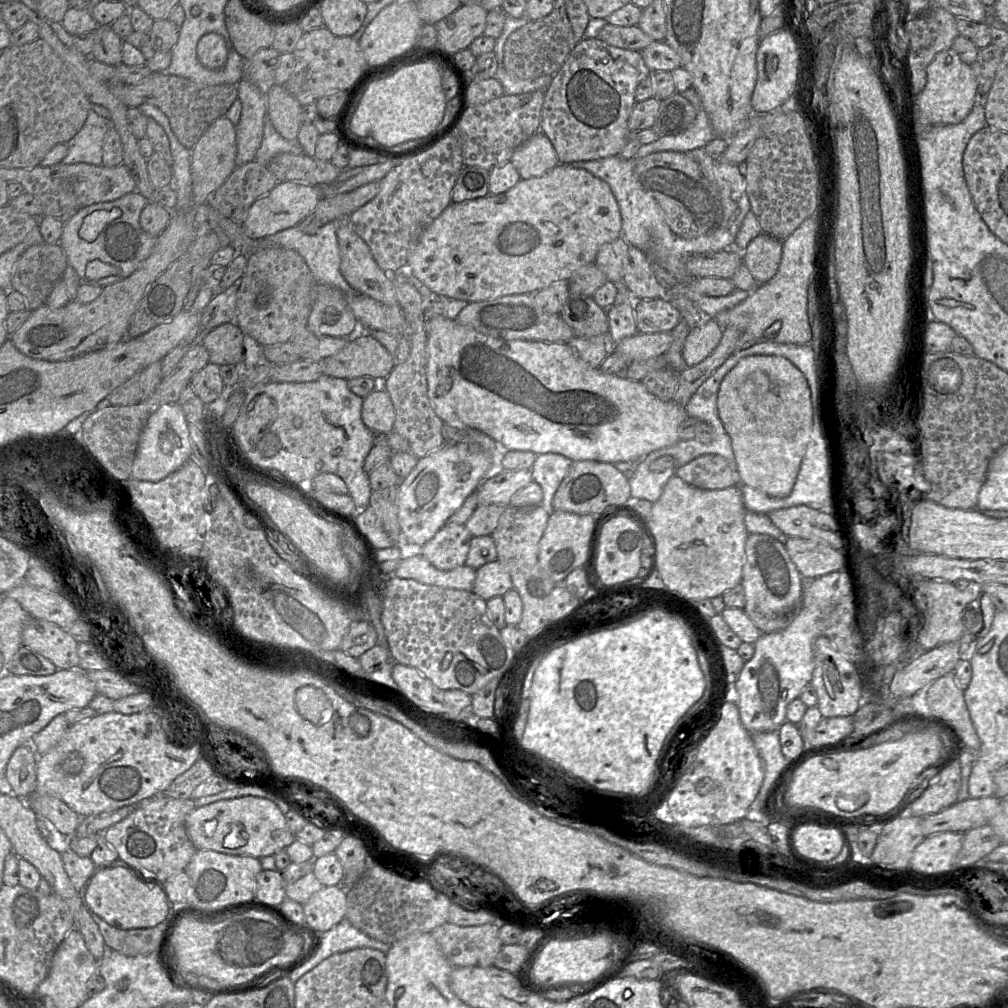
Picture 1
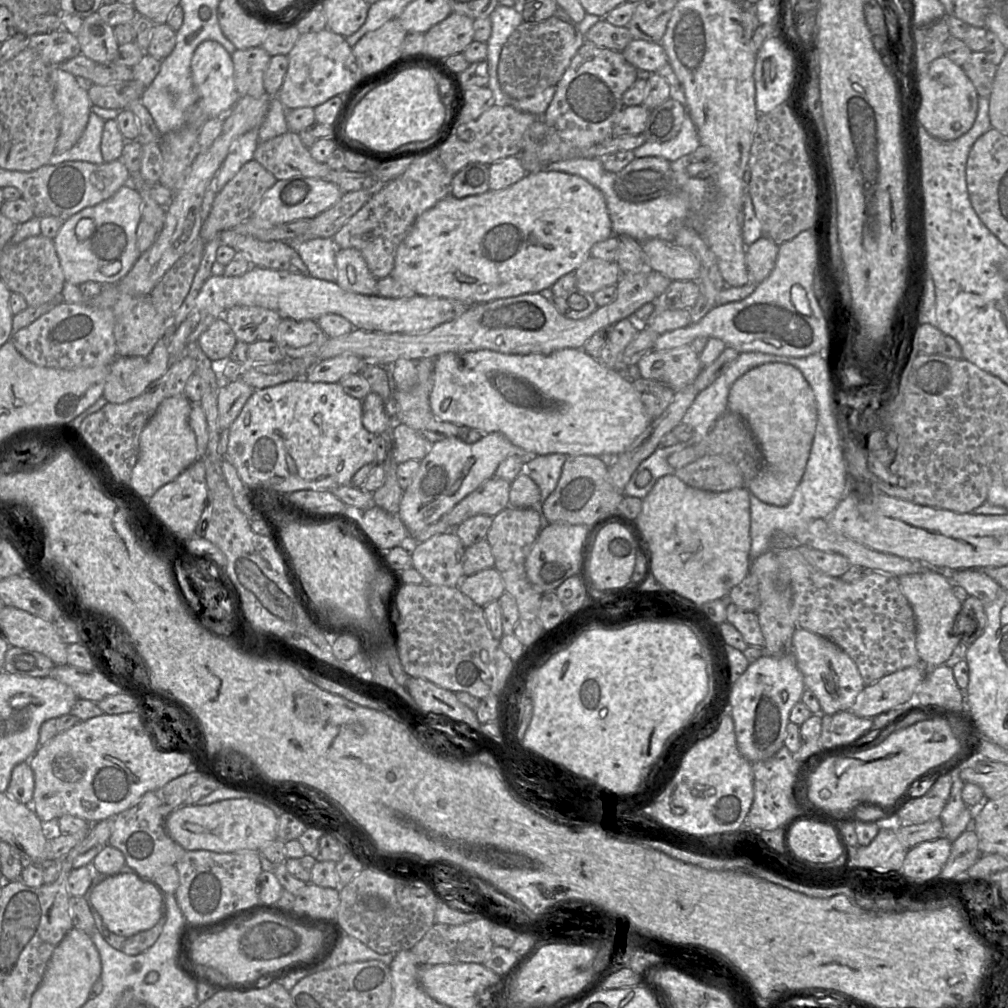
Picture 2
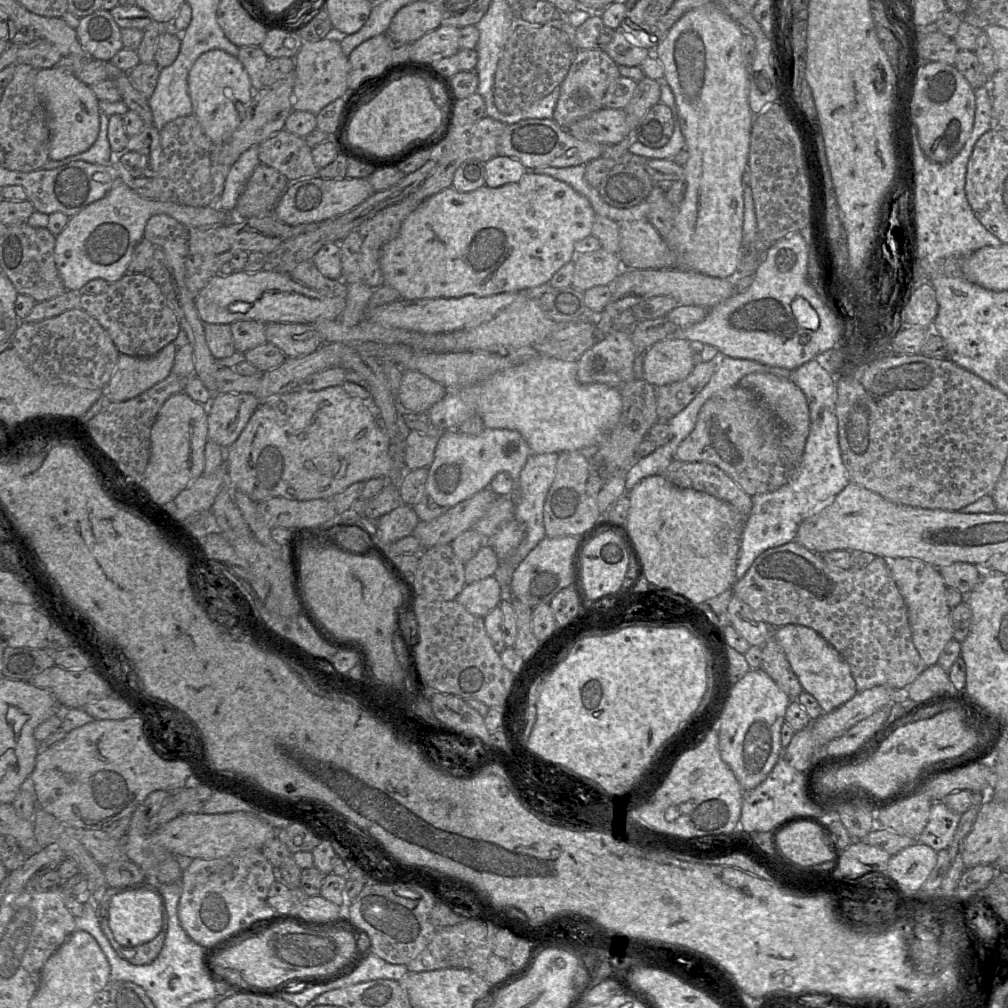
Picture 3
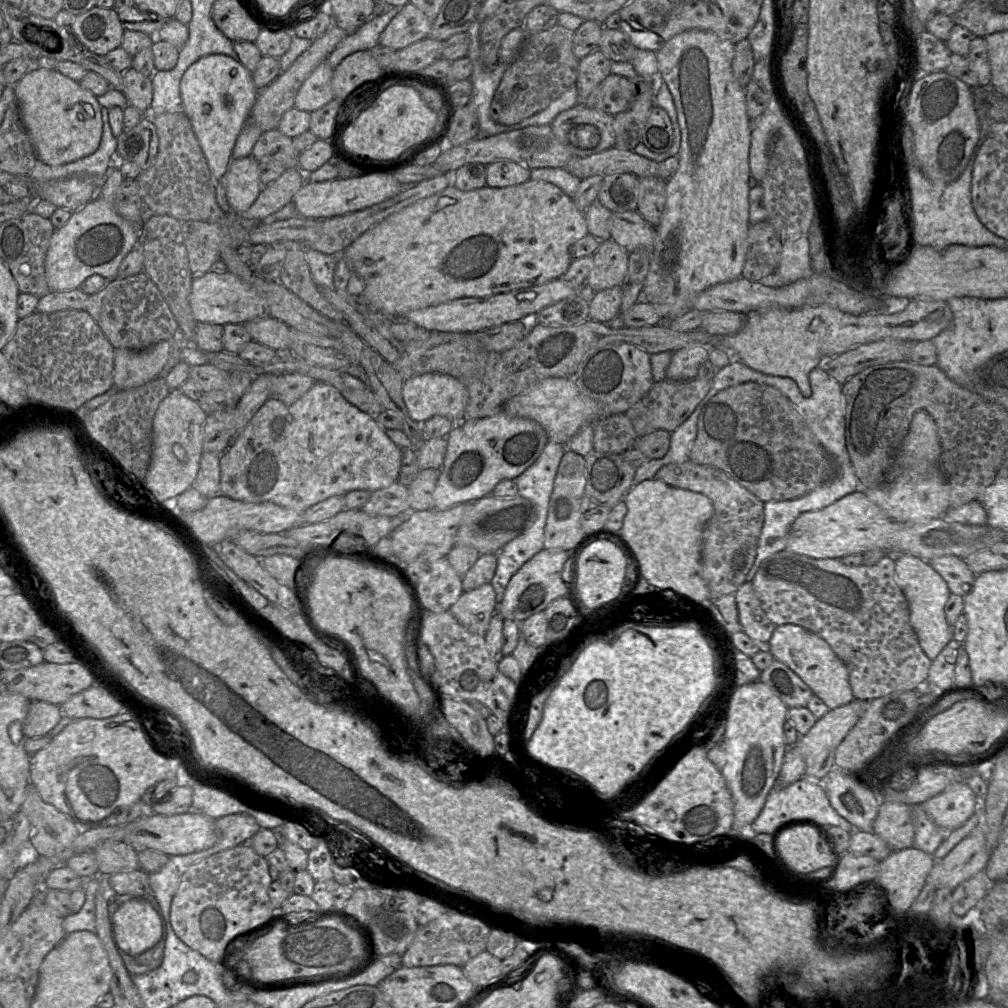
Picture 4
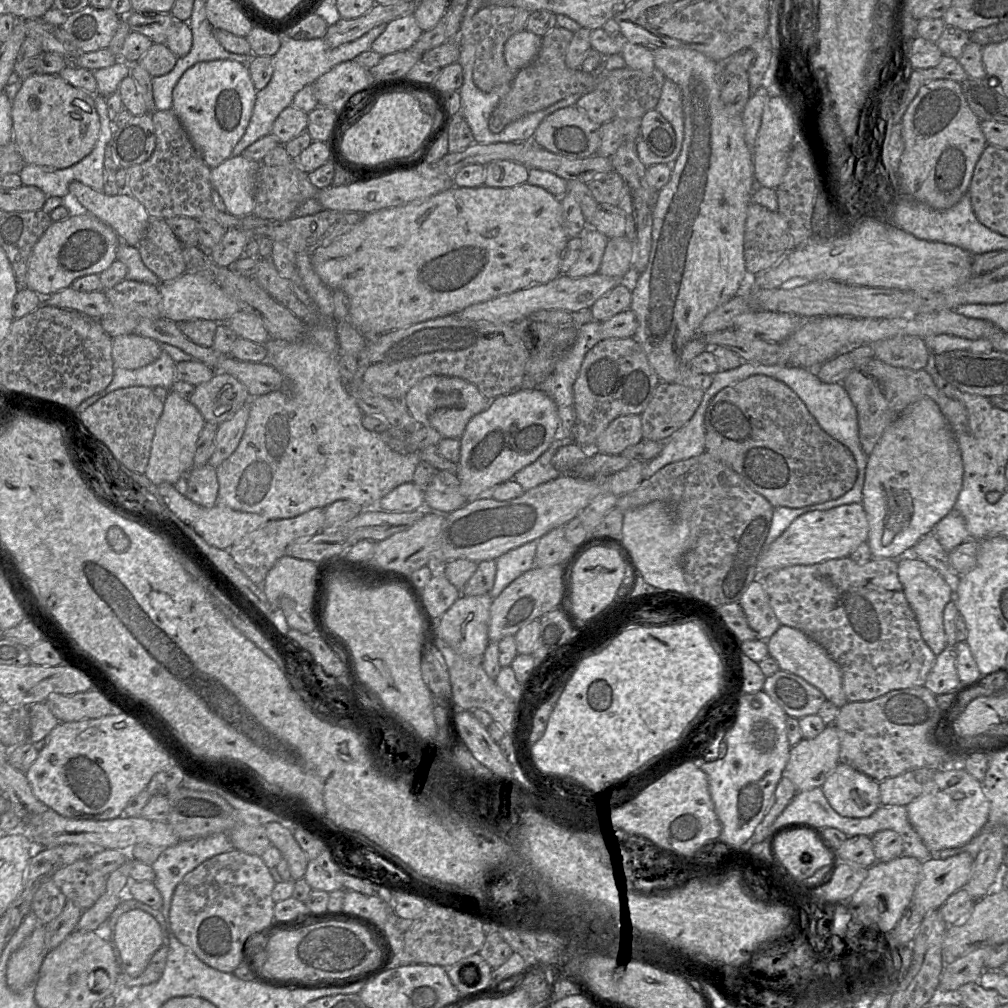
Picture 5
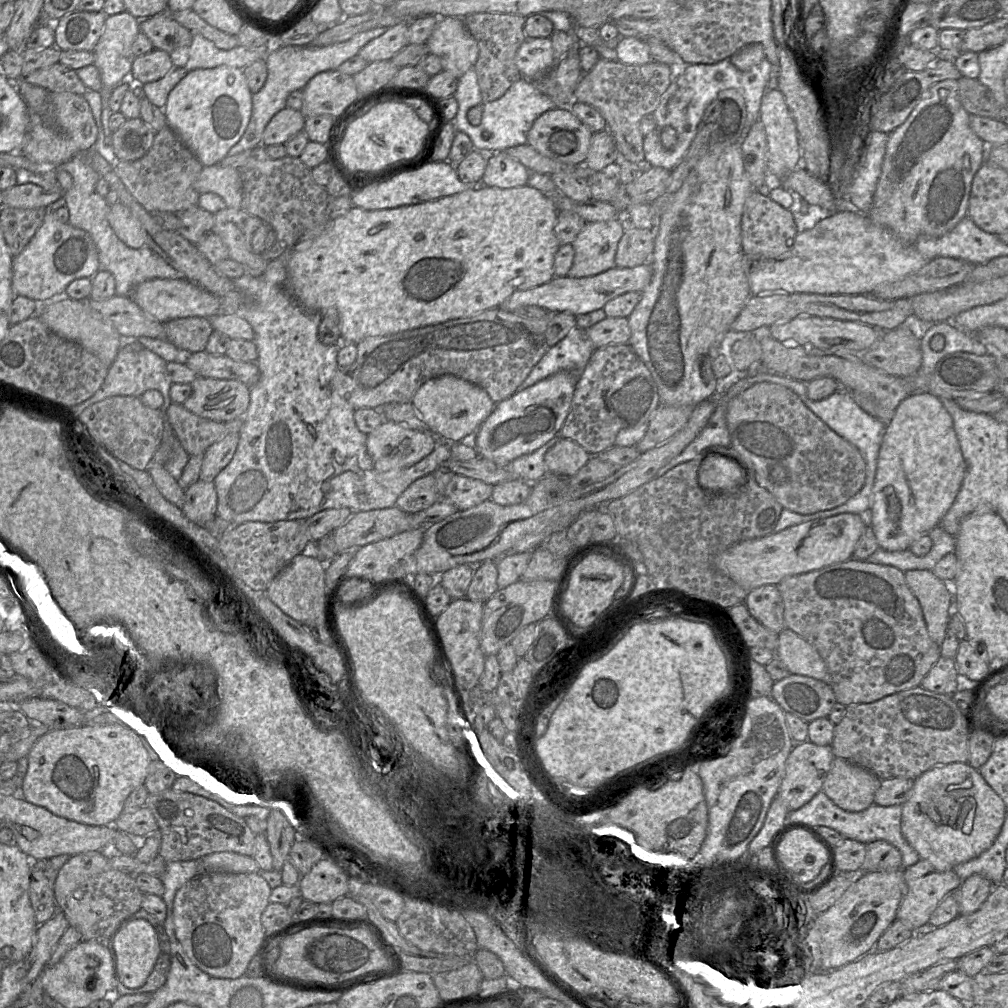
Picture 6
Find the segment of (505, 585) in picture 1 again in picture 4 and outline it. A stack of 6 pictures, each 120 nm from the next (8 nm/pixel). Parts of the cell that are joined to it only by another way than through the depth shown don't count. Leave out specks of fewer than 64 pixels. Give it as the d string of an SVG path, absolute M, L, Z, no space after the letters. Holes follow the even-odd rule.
M486 583L471 591L463 591L449 611L466 629L484 636L493 614L497 612L494 587Z

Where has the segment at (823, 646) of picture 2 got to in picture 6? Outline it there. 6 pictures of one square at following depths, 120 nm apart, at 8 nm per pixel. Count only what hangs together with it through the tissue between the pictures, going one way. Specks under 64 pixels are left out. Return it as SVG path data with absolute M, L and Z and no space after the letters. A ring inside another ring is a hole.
M785 628L778 634L775 656L791 674L809 676L831 686L831 675L818 651L792 630Z

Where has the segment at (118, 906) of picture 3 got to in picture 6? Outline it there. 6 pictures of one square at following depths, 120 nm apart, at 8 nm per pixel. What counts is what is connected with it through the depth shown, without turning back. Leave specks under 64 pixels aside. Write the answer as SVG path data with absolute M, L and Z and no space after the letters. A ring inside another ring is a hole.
M127 919L115 932L110 949L118 980L131 989L145 984L161 954L156 930L145 919Z

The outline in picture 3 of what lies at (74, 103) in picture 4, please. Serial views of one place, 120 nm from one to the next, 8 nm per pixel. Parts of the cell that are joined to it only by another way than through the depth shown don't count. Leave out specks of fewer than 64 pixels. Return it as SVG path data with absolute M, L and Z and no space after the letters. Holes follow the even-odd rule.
M56 67L39 69L35 77L35 91L43 101L49 119L49 159L61 160L87 151L97 140L99 100L91 87L79 80L72 72Z

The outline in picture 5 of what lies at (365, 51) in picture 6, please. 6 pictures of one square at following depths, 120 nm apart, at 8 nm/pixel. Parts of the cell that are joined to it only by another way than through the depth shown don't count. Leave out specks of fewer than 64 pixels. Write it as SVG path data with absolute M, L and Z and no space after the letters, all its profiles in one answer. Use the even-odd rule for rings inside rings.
M413 14L399 17L387 23L385 30L371 45L371 50L386 56L410 50L422 34Z

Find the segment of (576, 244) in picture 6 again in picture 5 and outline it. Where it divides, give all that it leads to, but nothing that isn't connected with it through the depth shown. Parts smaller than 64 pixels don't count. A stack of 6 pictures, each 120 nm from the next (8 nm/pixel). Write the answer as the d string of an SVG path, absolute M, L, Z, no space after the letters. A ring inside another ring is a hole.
M589 227L582 234L582 252L567 275L572 278L598 273L609 238Z

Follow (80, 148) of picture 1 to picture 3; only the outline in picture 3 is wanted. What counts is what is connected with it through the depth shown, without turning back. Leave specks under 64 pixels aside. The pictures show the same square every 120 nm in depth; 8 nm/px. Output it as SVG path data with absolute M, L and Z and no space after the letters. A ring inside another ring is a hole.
M99 110L100 129L97 140L95 143L85 152L68 156L61 160L47 160L42 169L53 169L59 166L68 164L73 161L85 161L90 164L108 165L115 162L115 155L111 150L109 140L107 137L108 121L107 116L103 111Z

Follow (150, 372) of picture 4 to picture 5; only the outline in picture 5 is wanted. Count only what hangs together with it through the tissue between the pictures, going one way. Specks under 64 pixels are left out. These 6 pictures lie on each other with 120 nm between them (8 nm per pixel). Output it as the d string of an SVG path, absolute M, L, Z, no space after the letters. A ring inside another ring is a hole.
M136 334L112 338L114 368L135 370L153 363L162 352L159 342L151 338Z

